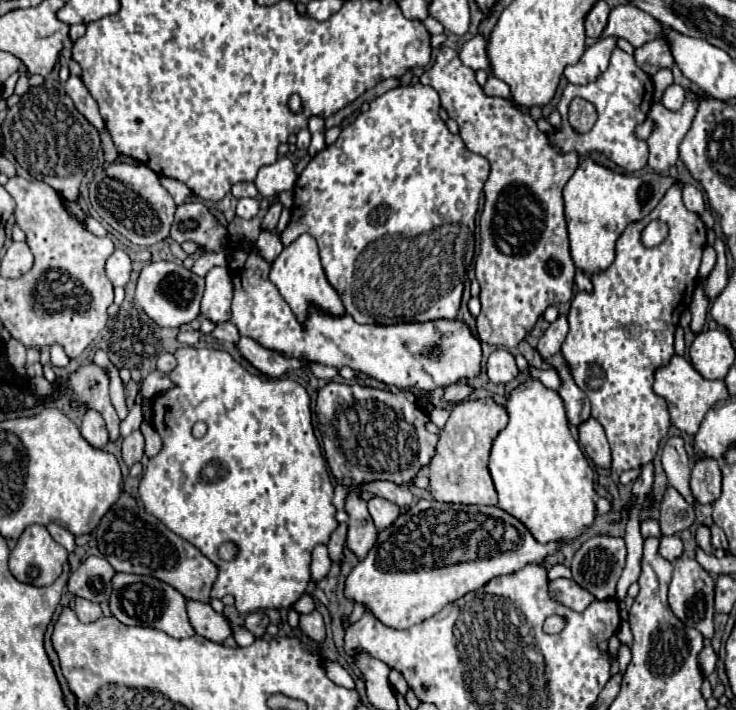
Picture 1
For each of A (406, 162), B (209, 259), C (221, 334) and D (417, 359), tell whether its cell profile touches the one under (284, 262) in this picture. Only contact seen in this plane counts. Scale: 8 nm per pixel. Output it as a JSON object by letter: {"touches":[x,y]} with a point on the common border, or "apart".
{"A":{"touches":[321,266]},"B":"apart","C":"apart","D":{"touches":[291,307]}}

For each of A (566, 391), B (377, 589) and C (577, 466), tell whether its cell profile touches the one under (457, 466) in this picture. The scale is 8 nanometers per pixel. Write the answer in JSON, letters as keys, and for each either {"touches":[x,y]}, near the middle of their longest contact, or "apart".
{"A":"apart","B":{"touches":[460,503]},"C":{"touches":[490,452]}}

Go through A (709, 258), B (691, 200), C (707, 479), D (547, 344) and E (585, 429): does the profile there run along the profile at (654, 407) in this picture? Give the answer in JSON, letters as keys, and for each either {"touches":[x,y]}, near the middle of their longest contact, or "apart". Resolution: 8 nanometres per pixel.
{"A":{"touches":[700,263]},"B":{"touches":[685,205]},"C":"apart","D":{"touches":[567,332]},"E":{"touches":[605,436]}}

